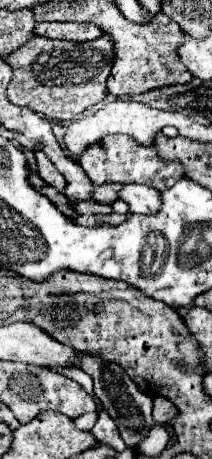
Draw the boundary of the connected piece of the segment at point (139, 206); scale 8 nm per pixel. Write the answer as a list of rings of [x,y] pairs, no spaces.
[[[122,184],[118,198],[130,206],[130,212],[150,214],[160,208],[160,192],[146,184]]]

